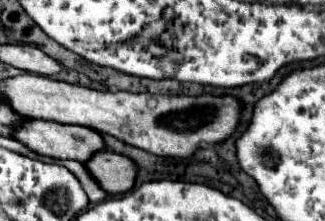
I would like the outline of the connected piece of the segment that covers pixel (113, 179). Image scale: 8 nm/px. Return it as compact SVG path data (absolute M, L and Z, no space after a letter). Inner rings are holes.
M101 149L93 153L91 159L83 165L89 171L89 175L99 183L99 187L109 195L127 193L135 183L137 167L125 155Z

